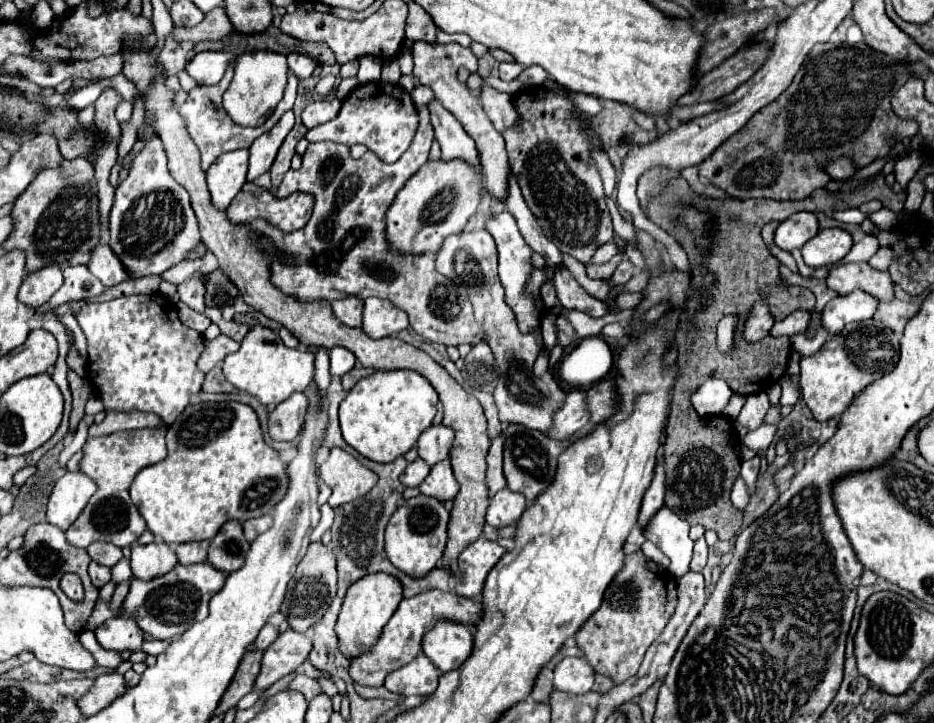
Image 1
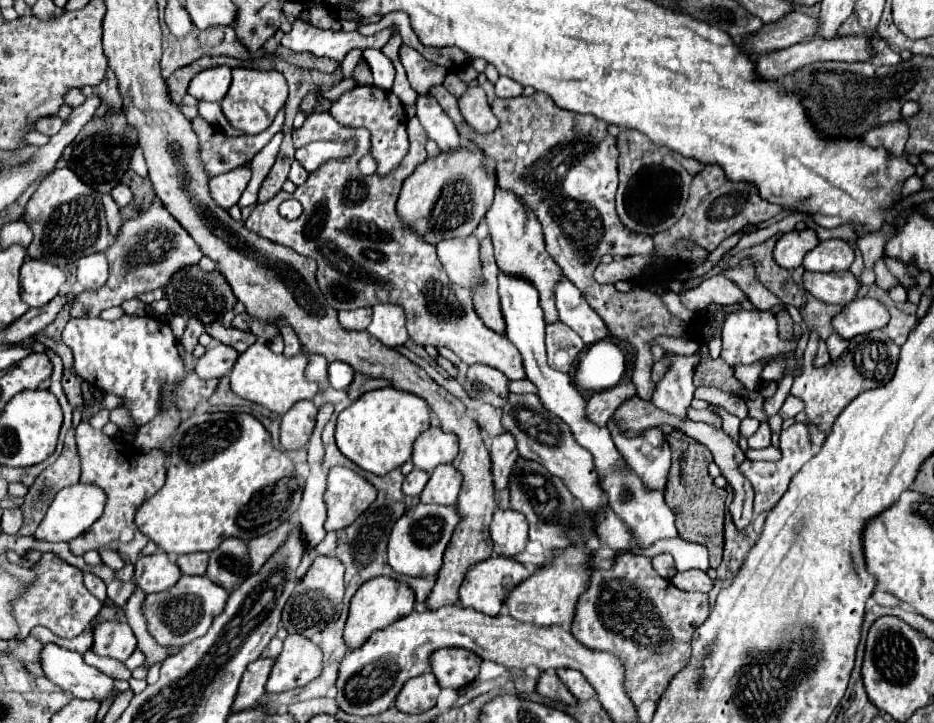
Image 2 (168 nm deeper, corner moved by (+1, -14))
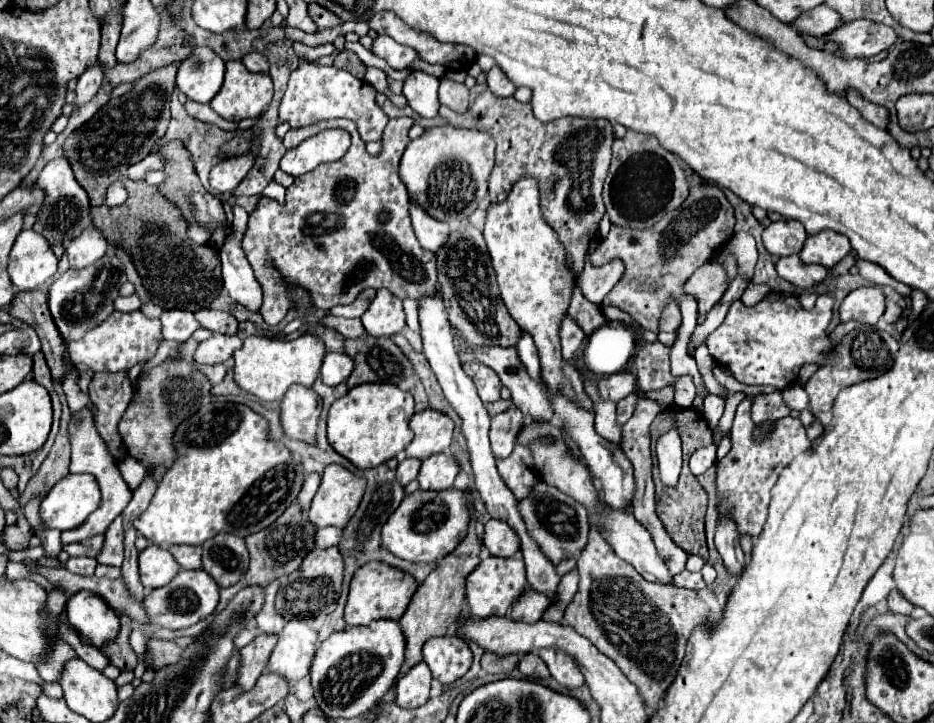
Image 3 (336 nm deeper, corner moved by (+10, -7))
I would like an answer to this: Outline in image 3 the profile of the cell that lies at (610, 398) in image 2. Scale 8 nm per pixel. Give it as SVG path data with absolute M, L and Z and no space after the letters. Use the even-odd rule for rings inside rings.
M620 371L600 381L600 395L610 401L620 401L628 397L638 387L638 377L632 371Z

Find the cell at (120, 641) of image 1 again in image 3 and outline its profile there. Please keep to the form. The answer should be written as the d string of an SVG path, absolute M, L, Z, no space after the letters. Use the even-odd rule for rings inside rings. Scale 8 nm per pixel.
M90 591L74 593L66 603L66 613L72 627L76 627L94 647L114 639L120 629L118 615L102 597Z

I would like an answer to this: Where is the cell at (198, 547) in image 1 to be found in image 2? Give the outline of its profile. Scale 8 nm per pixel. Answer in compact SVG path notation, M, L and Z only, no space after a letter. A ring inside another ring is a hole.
M195 552L195 554L183 554L183 574L205 574L207 570L207 552Z

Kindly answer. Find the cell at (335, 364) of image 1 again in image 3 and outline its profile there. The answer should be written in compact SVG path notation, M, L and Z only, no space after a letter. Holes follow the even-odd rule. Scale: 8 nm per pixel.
M326 353L320 377L326 385L334 387L342 381L346 381L352 373L352 359L346 353Z

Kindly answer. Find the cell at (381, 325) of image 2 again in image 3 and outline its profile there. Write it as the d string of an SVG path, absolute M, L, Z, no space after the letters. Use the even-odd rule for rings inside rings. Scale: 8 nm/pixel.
M378 289L372 305L362 315L362 325L370 335L396 335L406 327L402 301L388 289Z

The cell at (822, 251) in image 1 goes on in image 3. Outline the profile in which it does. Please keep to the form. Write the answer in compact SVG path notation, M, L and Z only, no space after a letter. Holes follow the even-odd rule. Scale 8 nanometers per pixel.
M824 229L816 235L808 235L804 249L800 251L800 259L804 263L816 263L826 269L834 267L840 259L844 259L850 253L850 241L848 237Z

